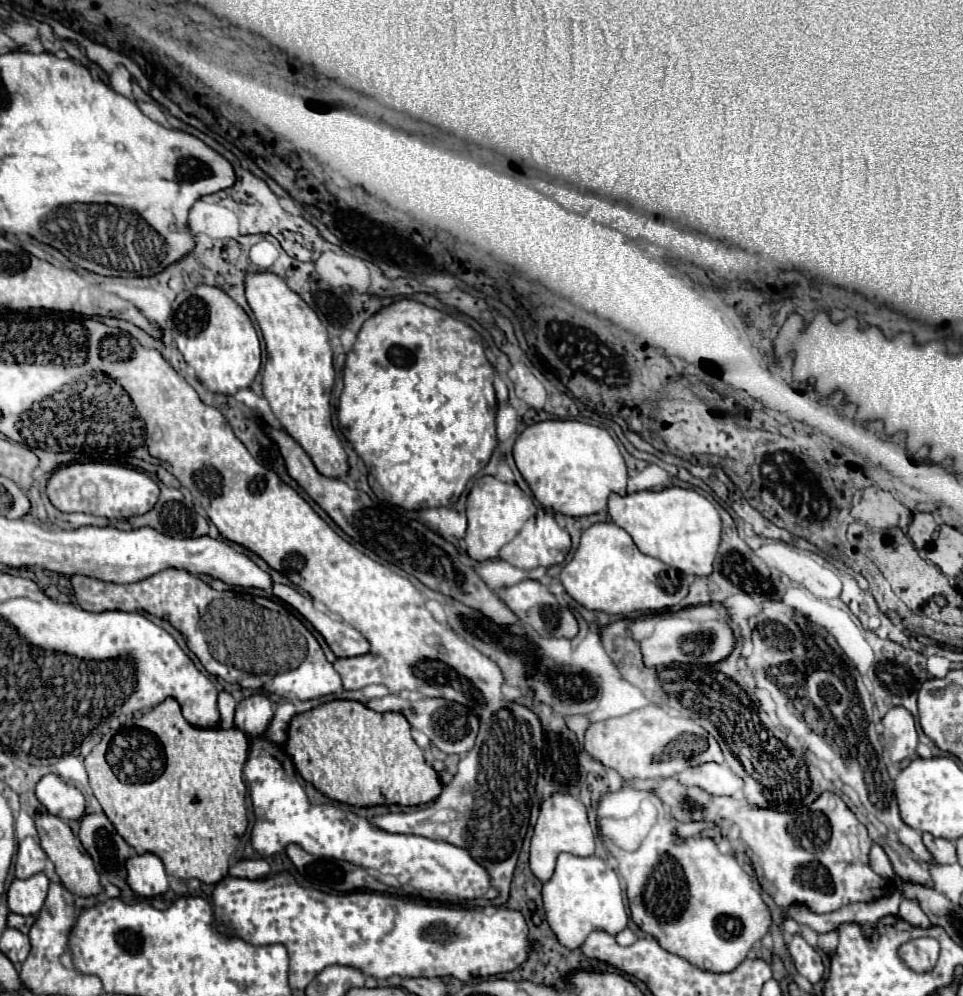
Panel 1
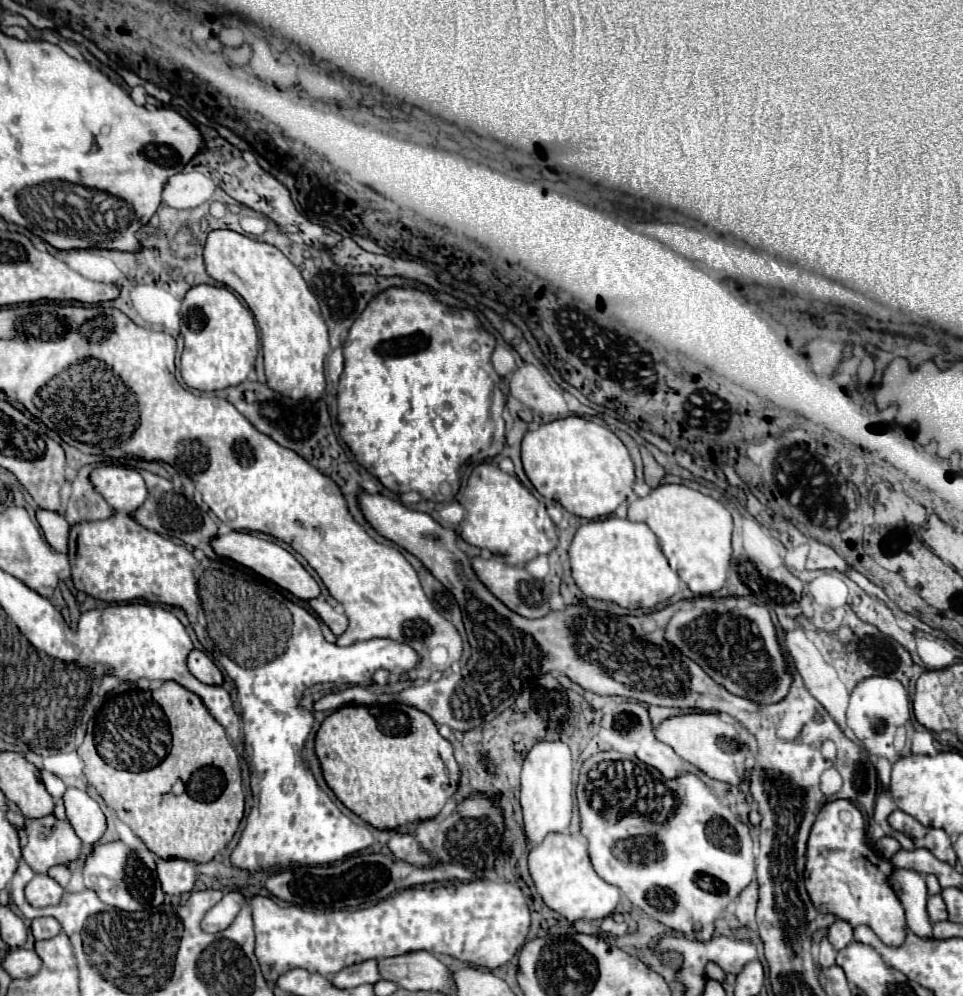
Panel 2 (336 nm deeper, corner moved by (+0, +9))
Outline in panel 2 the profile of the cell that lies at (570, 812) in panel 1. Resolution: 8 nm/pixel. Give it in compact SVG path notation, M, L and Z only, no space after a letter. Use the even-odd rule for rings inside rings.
M537 742L525 756L521 772L521 806L525 818L525 834L531 846L541 844L549 832L567 832L573 816L573 758L563 742Z

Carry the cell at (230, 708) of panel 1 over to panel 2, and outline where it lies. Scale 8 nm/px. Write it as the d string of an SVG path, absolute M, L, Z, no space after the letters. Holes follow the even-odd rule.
M191 650L187 664L189 664L189 672L197 680L201 680L203 684L209 684L209 686L221 686L223 684L221 670L207 658L207 654L203 654L199 650Z

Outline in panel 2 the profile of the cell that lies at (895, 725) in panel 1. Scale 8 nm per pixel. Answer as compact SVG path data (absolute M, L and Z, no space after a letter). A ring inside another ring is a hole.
M871 676L871 678L865 678L863 682L859 682L855 686L855 690L851 694L849 710L847 710L847 726L859 738L859 742L863 744L867 754L887 758L891 764L897 762L899 758L909 756L911 754L911 742L909 740L901 752L897 752L893 746L893 740L895 740L899 726L905 726L907 732L913 734L909 720L911 720L909 696L907 696L907 690L903 688L903 684L899 680L885 678L885 676Z

